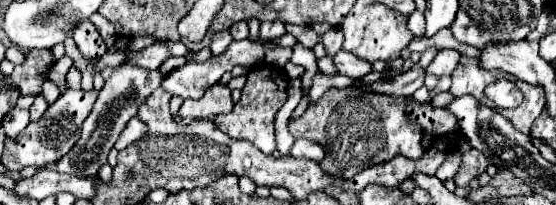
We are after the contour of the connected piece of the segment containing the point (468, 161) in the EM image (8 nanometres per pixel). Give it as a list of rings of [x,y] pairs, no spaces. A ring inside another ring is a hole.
[[[469,149],[461,155],[461,167],[457,171],[457,175],[453,177],[455,185],[461,185],[461,187],[469,187],[471,179],[475,179],[479,173],[483,173],[489,165],[489,157],[485,157],[481,151],[477,149]]]

